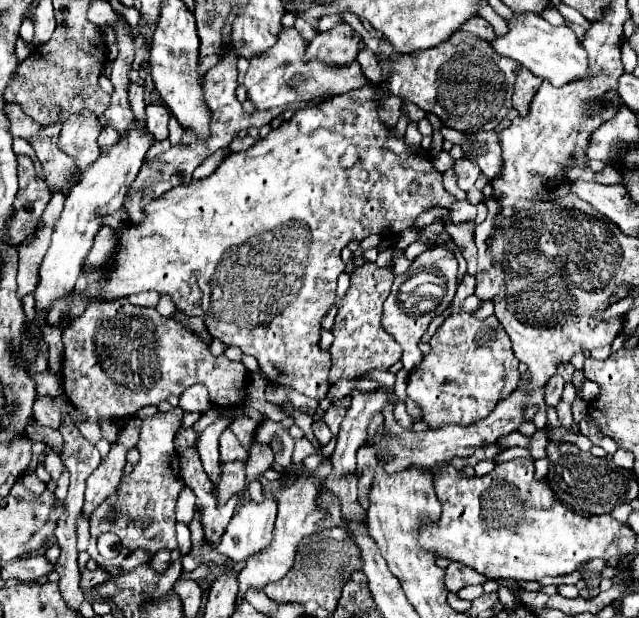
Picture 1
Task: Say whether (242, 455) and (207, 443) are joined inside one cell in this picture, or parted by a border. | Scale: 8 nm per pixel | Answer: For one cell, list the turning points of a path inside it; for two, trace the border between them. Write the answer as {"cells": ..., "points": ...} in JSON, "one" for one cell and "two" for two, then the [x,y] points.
{"cells":"two","points":[[222,464],[222,461],[220,460],[218,440],[221,436],[221,433],[228,428]]}

